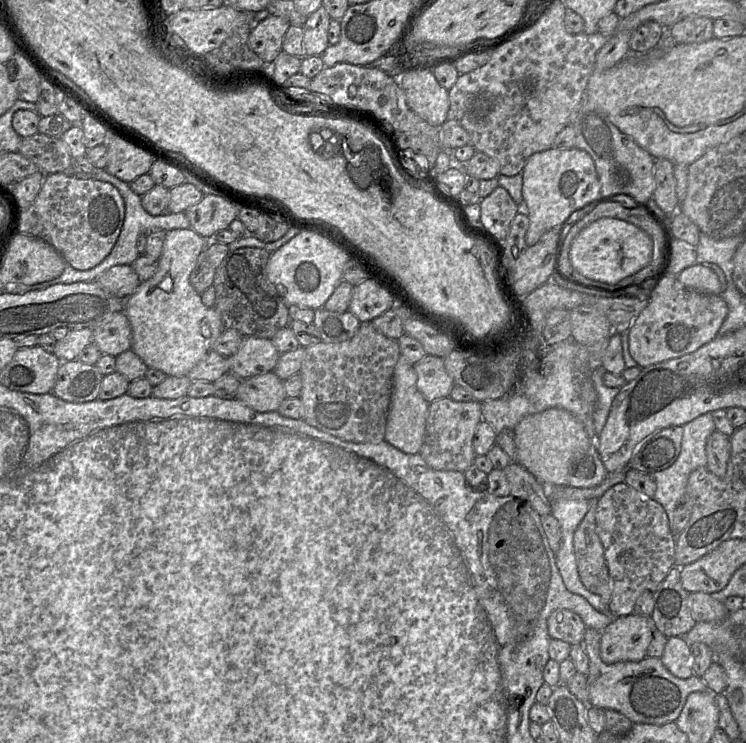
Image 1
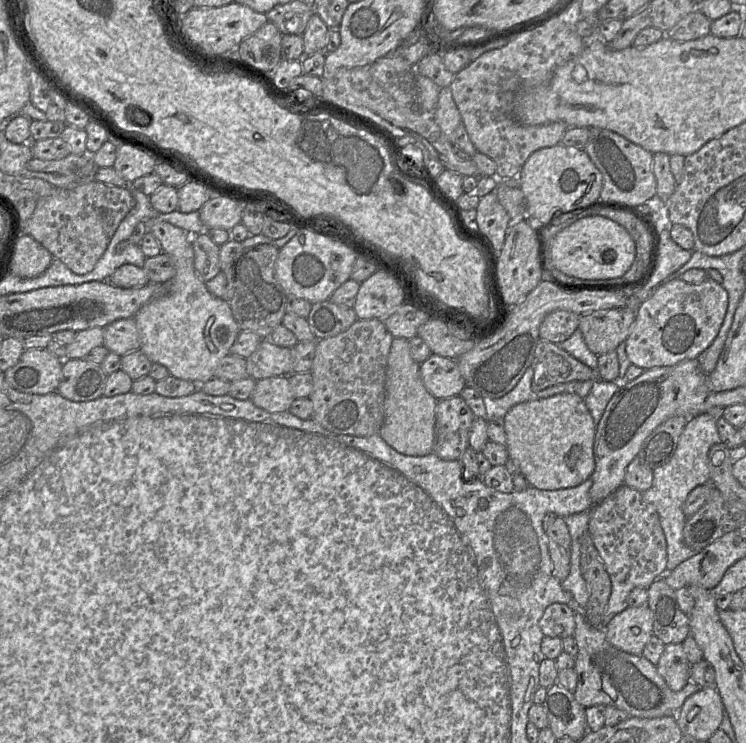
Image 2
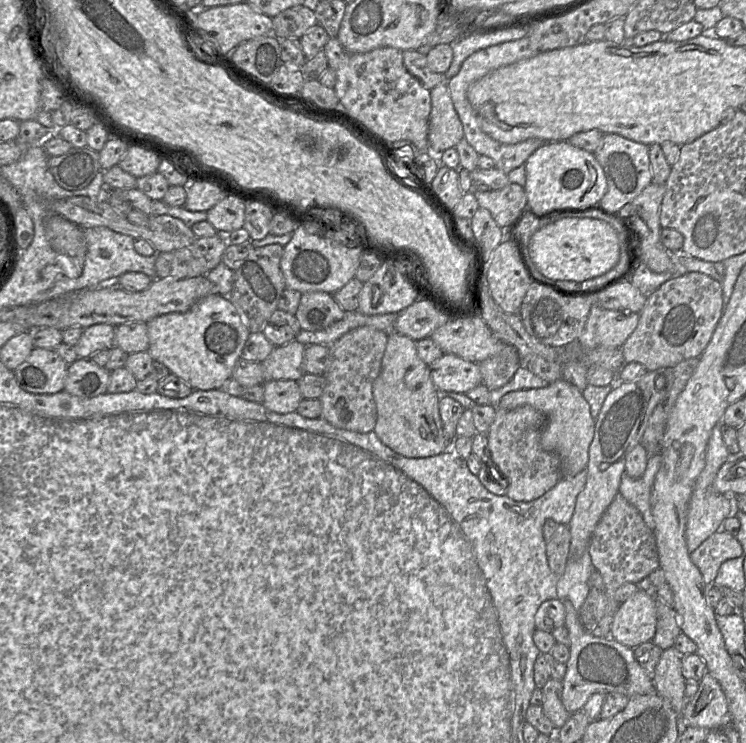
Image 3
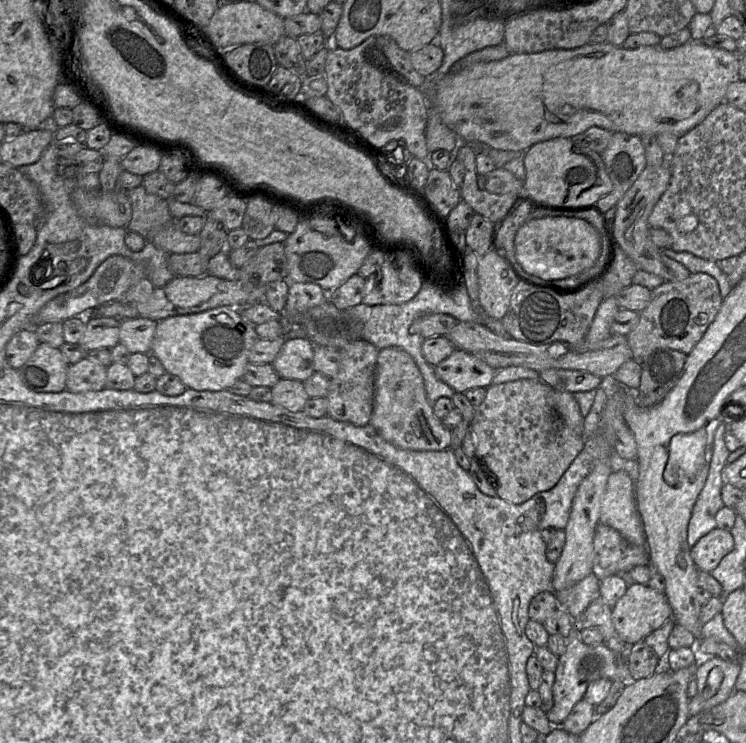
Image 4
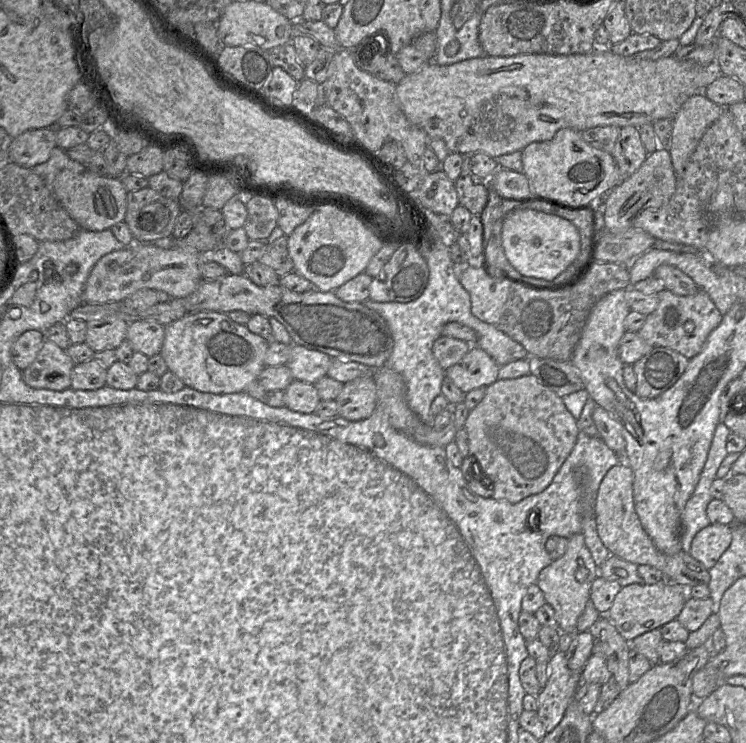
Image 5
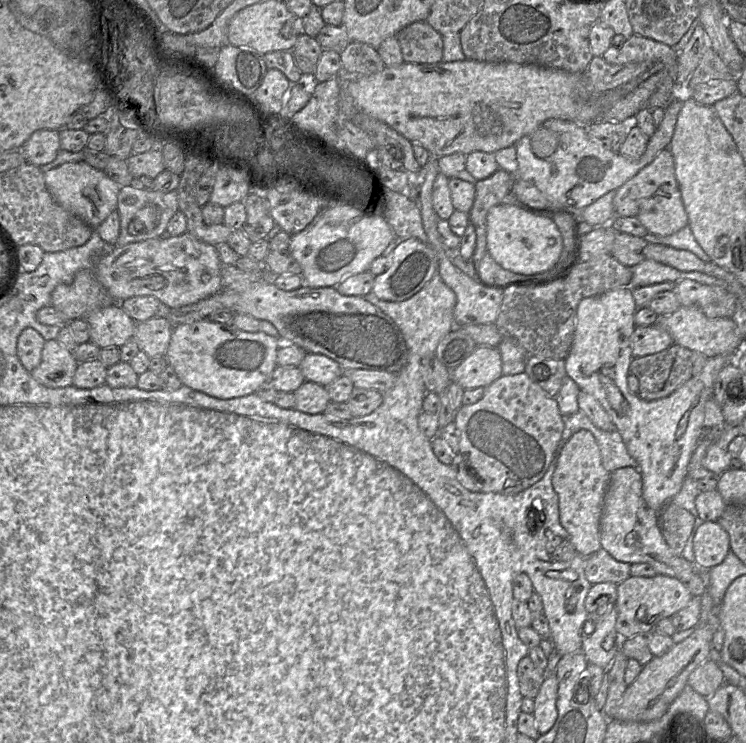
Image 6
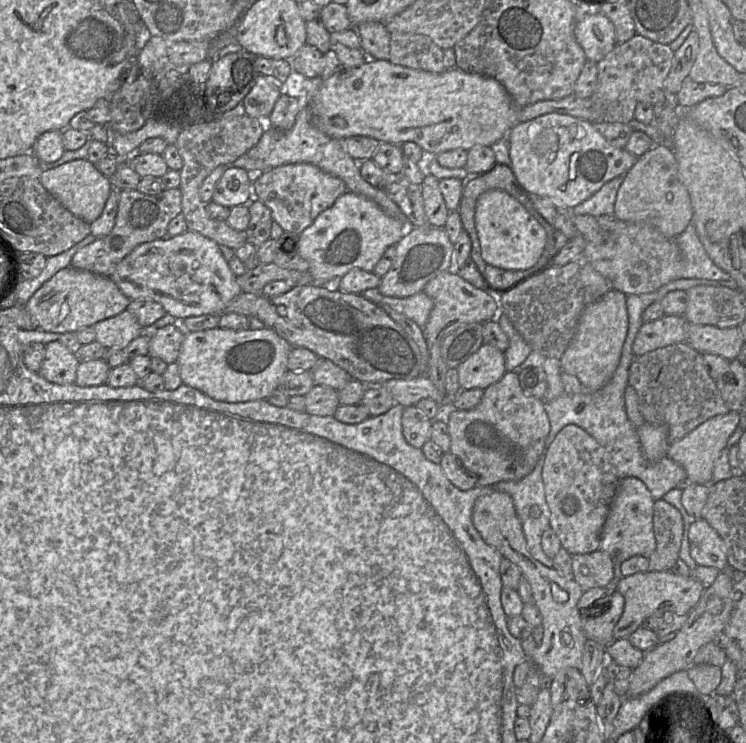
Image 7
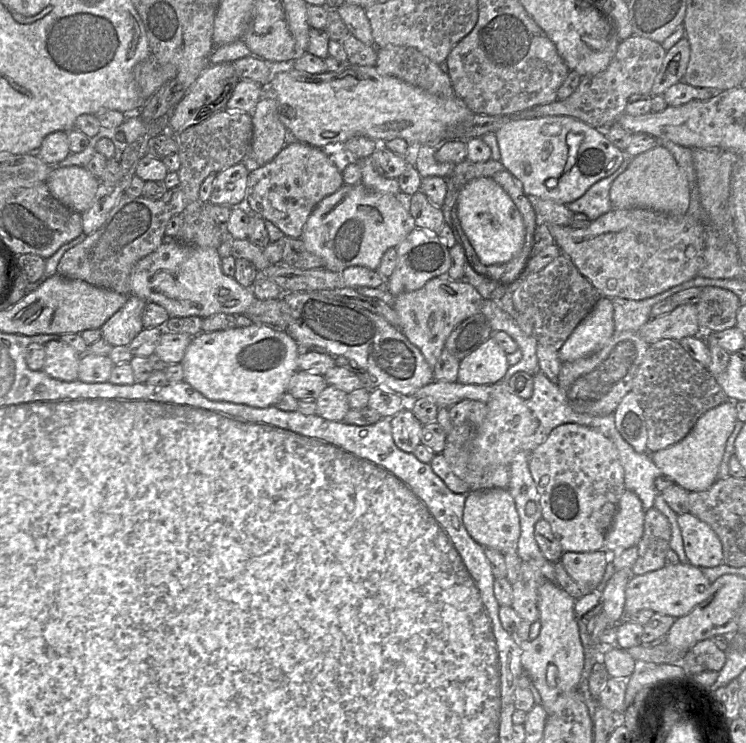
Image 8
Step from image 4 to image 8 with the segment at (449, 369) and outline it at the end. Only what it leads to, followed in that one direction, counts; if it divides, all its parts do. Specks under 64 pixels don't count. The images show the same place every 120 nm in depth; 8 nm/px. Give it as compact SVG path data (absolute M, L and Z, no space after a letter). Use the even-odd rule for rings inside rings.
M491 336L459 362L457 382L493 385L500 382L508 368L507 354Z

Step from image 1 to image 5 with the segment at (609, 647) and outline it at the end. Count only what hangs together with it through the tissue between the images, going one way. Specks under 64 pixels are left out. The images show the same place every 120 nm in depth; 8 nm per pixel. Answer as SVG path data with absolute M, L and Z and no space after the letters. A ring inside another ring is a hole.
M667 580L651 585L634 583L622 587L615 596L608 614L601 616L607 616L619 634L630 643L636 637L675 620L687 598L688 594L685 588Z

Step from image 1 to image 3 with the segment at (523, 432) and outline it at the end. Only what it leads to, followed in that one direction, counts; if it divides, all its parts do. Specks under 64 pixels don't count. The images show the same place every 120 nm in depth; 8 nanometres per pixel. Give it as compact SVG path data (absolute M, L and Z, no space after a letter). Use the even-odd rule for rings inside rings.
M559 379L550 382L542 388L530 388L512 391L504 395L496 409L512 410L520 406L529 405L540 411L545 416L545 425L541 432L540 443L544 450L555 454L560 461L562 478L571 478L587 468L589 447L593 440L595 419L591 416L590 406L576 386L565 380Z

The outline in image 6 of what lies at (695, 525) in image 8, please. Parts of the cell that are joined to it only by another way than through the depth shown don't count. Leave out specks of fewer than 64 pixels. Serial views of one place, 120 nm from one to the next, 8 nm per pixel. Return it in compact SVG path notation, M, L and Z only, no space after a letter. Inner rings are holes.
M704 521L693 538L695 564L701 570L710 570L719 565L730 551L730 539L718 522Z

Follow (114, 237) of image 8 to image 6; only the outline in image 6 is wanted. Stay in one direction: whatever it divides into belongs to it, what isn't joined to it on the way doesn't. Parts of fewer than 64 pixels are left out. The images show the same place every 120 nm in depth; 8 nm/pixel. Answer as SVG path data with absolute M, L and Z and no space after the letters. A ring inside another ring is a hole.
M131 186L120 189L117 197L117 211L120 217L120 232L114 246L161 237L171 218L179 211L176 190L164 193L156 190L140 190Z

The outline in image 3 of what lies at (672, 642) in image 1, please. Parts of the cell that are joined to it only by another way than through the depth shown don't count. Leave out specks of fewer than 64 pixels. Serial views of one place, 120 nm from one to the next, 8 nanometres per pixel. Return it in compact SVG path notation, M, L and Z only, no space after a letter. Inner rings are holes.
M674 647L664 650L652 674L655 691L670 702L680 715L680 722L686 702L684 696L686 679L682 674L682 656Z

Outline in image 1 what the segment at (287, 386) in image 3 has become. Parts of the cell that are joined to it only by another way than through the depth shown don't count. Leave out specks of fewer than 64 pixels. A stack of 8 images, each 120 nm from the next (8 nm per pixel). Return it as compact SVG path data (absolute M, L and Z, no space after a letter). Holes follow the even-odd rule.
M274 371L241 379L236 399L257 412L277 411L286 398L284 381Z

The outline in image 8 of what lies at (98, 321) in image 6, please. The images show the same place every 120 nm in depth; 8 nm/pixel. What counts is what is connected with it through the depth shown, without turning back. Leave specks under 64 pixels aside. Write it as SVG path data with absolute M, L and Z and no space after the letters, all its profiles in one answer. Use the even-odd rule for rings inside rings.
M133 294L100 328L102 338L113 346L128 346L144 329L142 313L147 302Z

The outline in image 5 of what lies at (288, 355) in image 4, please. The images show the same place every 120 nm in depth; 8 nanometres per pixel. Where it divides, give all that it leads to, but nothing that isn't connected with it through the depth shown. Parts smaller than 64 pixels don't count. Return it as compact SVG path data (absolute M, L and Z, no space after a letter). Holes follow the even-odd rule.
M292 344L287 367L294 380L315 384L327 375L332 358L323 352Z

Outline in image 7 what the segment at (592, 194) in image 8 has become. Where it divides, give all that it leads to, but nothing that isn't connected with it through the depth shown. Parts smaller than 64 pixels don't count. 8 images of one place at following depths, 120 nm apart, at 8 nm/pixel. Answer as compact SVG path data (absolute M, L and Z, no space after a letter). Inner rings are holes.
M620 175L605 183L591 197L572 208L573 215L601 216L614 214L617 191L626 175Z

